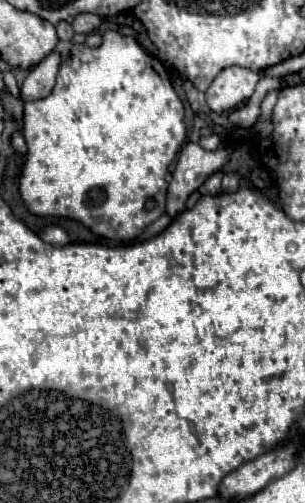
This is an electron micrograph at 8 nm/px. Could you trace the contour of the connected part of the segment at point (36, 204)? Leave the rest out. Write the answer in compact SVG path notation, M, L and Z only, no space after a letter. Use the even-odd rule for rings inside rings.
M106 31L102 37L102 45L100 47L86 47L86 45L74 45L70 51L70 59L62 63L56 85L52 89L52 93L44 99L36 99L36 101L26 101L24 103L24 139L28 145L28 159L26 165L22 169L22 179L20 179L20 195L26 203L26 207L30 209L30 213L36 215L58 215L58 217L70 217L74 221L80 221L82 225L86 225L94 235L106 237L106 239L114 239L114 241L124 241L124 239L132 239L136 235L142 233L144 227L148 227L152 221L156 221L162 213L164 213L164 205L166 205L166 187L168 183L164 181L166 173L168 173L168 165L174 161L176 153L180 151L184 139L186 139L186 127L184 127L184 105L180 101L180 97L176 95L168 73L164 69L164 65L142 51L142 47L136 43L136 39L132 37L124 37L116 31ZM154 197L154 209L146 209L146 201Z

